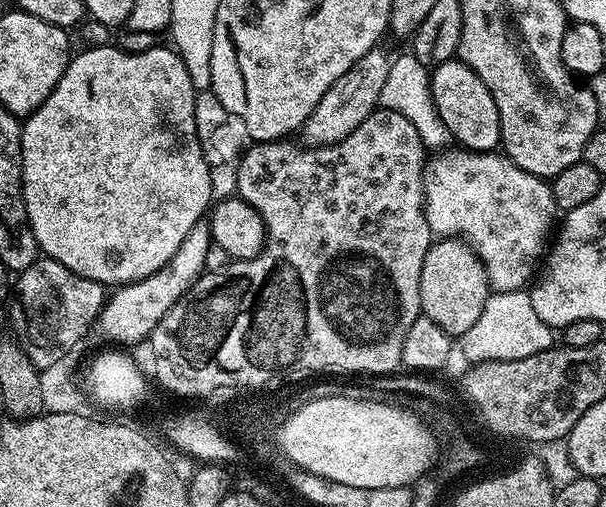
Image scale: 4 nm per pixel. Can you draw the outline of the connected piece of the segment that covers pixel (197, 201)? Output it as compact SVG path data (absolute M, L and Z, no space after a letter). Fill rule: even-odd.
M118 46L89 48L70 59L55 90L51 90L49 97L31 115L24 117L21 125L21 193L25 199L29 225L37 239L37 247L48 259L67 266L67 270L76 276L98 280L106 286L120 286L133 284L155 274L173 257L175 250L183 246L183 238L191 234L195 225L202 223L215 200L211 165L205 160L200 140L196 136L197 94L198 91L191 84L191 74L187 74L187 66L183 66L176 51L169 46L158 46L139 53L125 52Z

